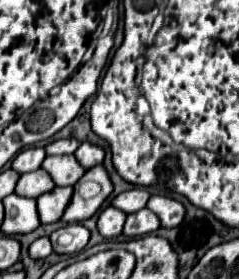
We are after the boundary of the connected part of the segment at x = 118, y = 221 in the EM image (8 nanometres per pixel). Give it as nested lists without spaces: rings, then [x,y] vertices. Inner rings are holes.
[[[105,208],[97,220],[97,230],[103,238],[115,238],[121,234],[121,228],[125,224],[125,212],[119,212],[117,208]]]

